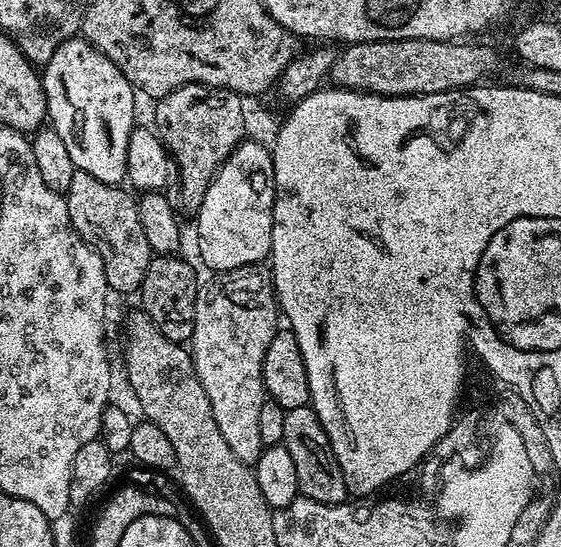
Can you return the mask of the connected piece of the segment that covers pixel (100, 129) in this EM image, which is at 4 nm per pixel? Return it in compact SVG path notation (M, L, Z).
M75 35L68 38L48 59L40 73L42 86L46 95L48 121L54 130L64 139L68 155L72 158L75 169L88 171L88 175L100 179L109 185L118 185L126 181L126 164L128 163L128 143L132 131L136 128L134 121L134 96L136 90L101 51L91 45L85 37Z

